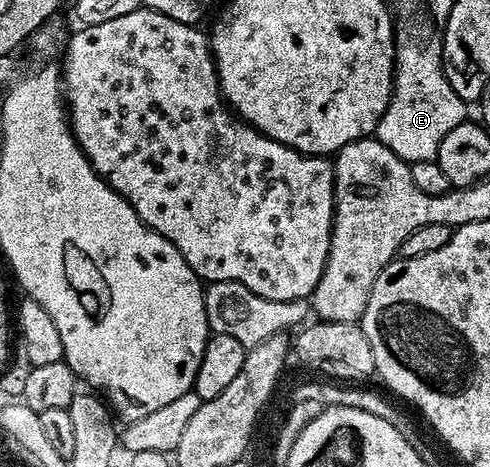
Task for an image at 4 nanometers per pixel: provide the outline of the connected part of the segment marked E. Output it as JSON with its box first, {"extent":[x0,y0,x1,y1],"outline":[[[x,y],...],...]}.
{"extent":[376,25,468,164],"outline":[[[399,25],[394,31],[394,87],[390,89],[388,108],[376,127],[380,144],[392,148],[407,164],[433,162],[438,156],[440,140],[467,121],[466,110],[468,104],[452,92],[452,84],[444,76],[441,49],[430,50],[429,28]]]}

